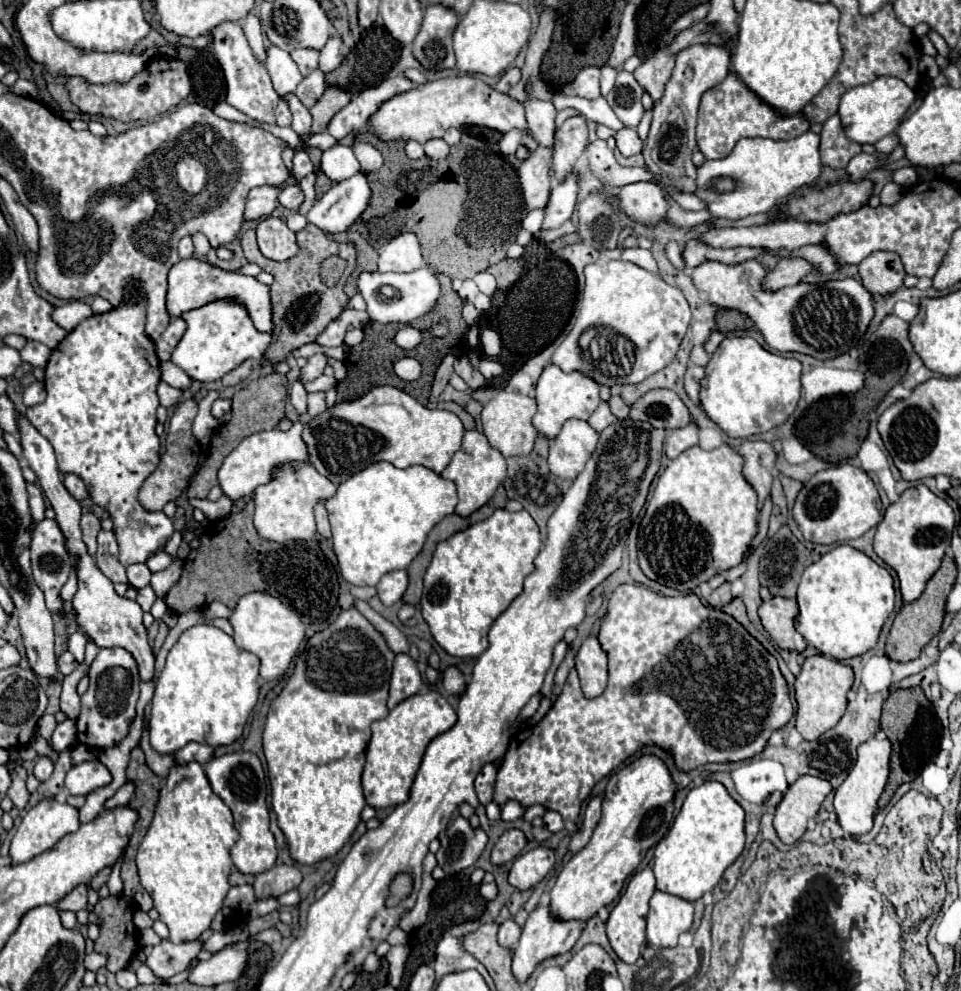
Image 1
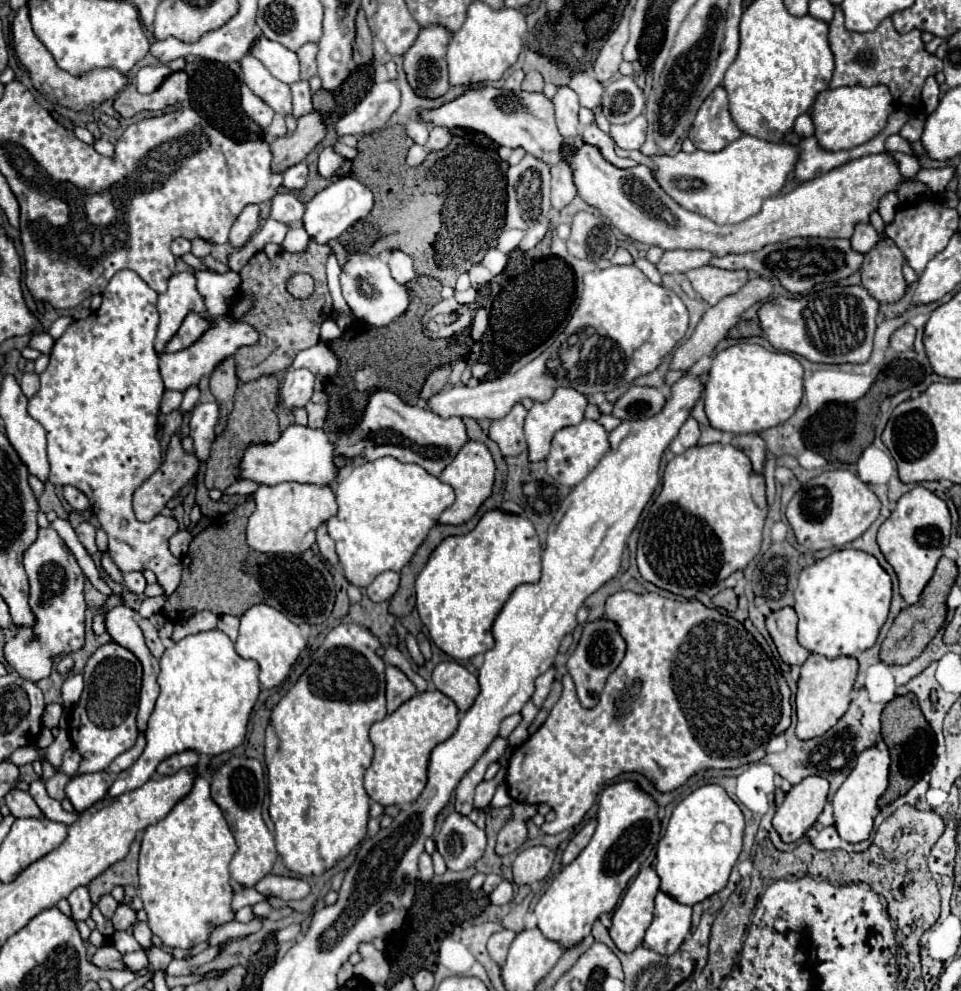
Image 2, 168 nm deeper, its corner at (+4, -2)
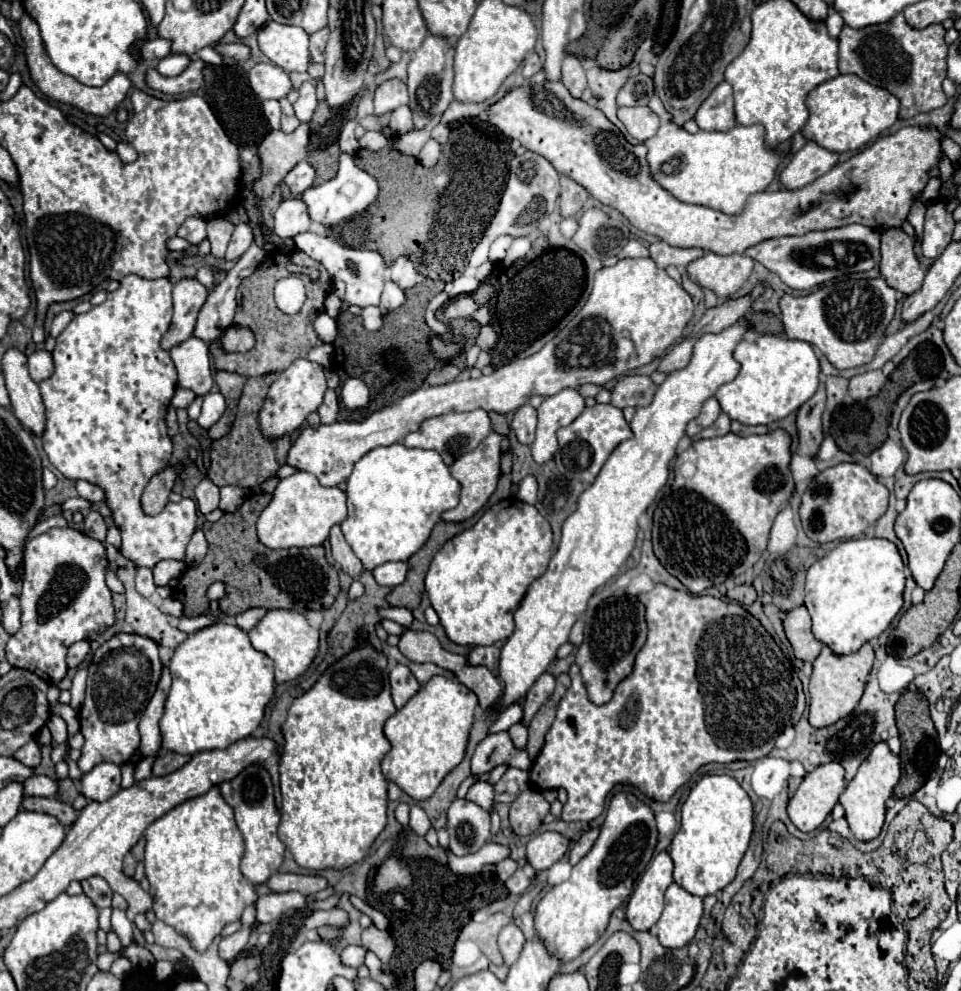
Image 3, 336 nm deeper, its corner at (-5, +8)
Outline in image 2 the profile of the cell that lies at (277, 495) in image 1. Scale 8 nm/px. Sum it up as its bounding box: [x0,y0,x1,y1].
[247,483,337,553]

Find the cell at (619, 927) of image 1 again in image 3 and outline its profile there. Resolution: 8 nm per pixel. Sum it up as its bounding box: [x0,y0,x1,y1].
[626,851,672,931]

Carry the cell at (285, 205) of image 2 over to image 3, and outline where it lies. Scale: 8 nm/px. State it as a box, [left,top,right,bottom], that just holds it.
[274,197,312,237]

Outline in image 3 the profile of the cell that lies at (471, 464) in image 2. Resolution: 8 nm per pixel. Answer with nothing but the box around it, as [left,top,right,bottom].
[442,433,502,523]

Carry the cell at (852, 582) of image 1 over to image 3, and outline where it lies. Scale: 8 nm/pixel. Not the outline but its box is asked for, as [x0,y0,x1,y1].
[804,537,906,655]

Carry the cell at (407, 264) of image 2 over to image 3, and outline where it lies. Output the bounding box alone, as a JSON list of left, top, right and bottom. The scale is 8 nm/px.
[392,257,422,289]

